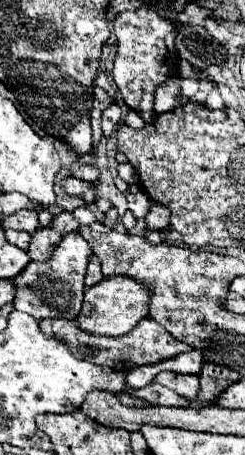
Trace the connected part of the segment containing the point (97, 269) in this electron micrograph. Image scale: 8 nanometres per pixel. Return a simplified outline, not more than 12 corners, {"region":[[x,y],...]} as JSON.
{"region":[[89,259],[85,285],[95,287],[103,279],[101,263],[95,259]]}

